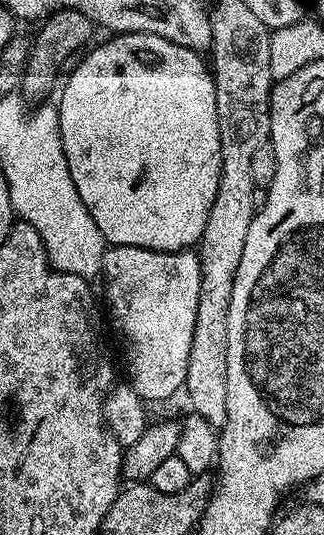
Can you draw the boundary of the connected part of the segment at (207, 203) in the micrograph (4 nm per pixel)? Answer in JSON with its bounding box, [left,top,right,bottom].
[57,33,221,253]

